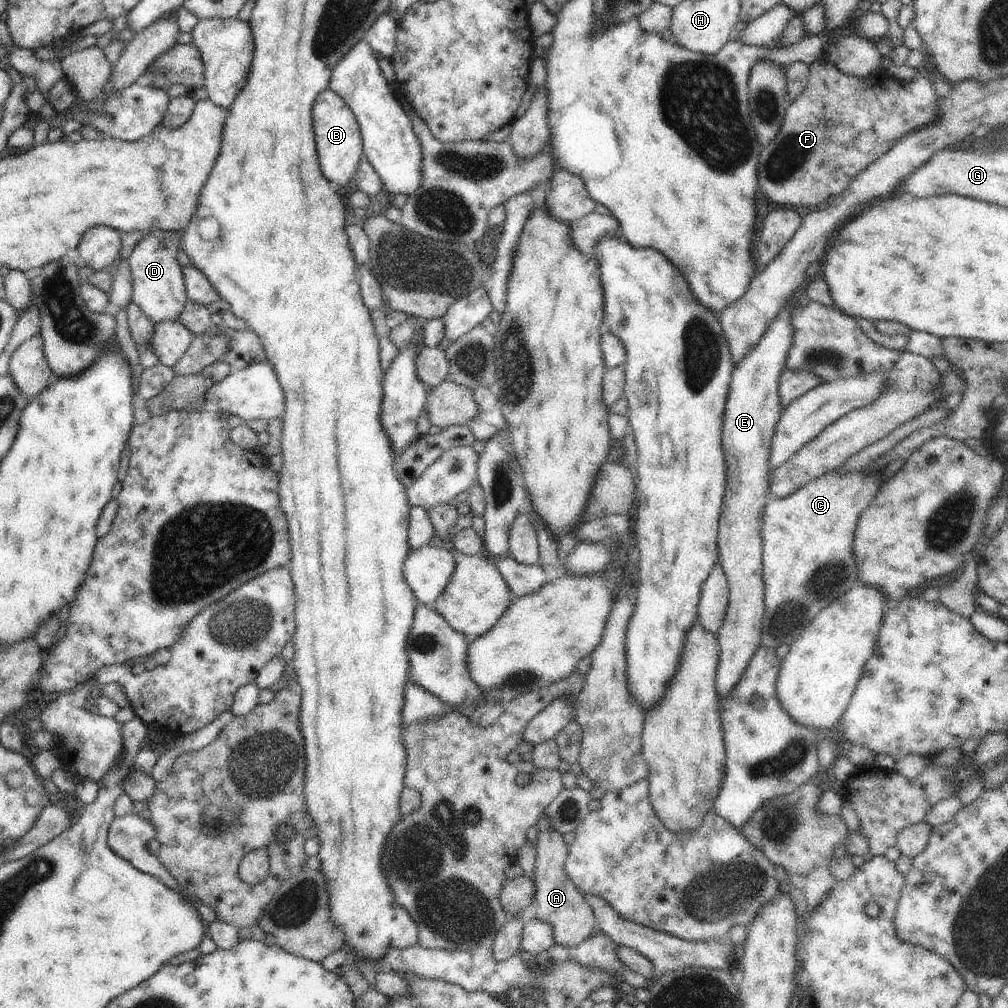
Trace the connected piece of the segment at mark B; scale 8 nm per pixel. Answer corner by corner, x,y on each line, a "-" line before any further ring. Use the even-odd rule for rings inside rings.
328,87
318,94
311,111
315,149
322,174
330,183
346,186
355,178
358,165
364,158
360,125
346,102

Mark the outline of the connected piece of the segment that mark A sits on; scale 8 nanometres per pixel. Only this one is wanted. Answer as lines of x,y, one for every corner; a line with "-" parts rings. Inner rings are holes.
546,811
541,817
538,817
535,826
538,828
536,840
538,843
535,844
535,869
532,874
536,889
534,905
537,911
535,918
551,922
554,927
555,944
571,949
592,935
595,918
592,909
564,872
563,866
567,857
568,845
562,839
563,834
556,829
551,829
551,820

